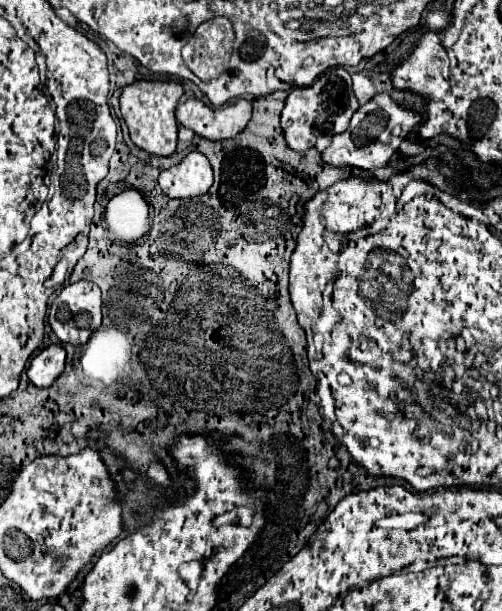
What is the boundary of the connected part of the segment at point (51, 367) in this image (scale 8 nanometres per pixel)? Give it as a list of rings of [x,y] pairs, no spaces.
[[[50,344],[32,360],[28,368],[28,378],[32,384],[48,388],[64,372],[64,366],[66,366],[66,350],[60,344]]]

